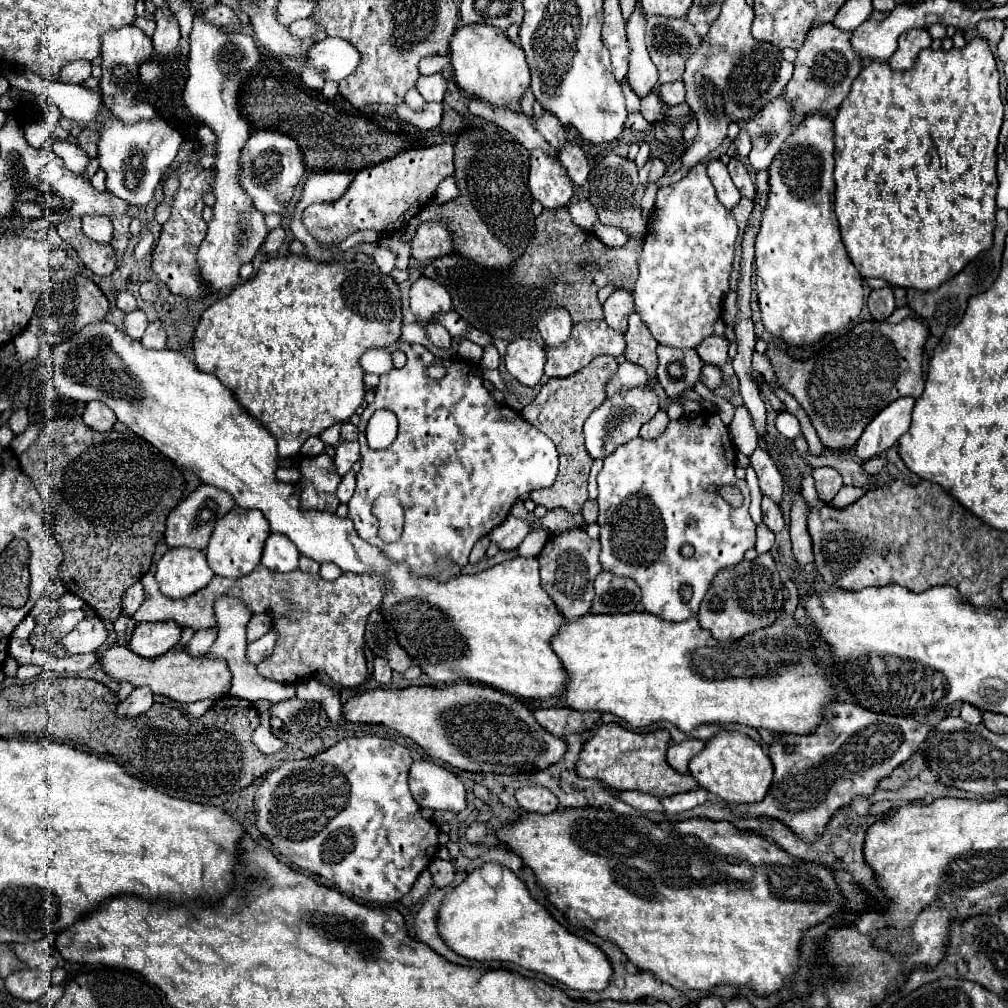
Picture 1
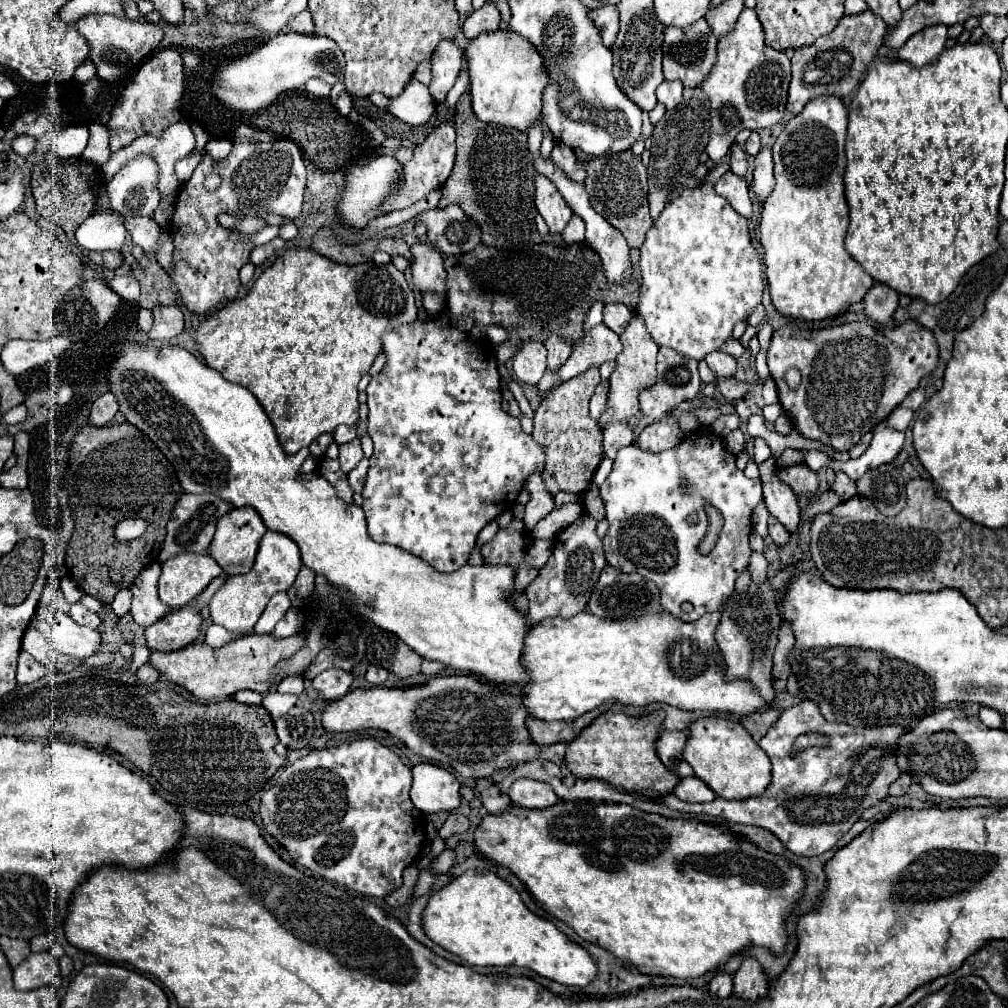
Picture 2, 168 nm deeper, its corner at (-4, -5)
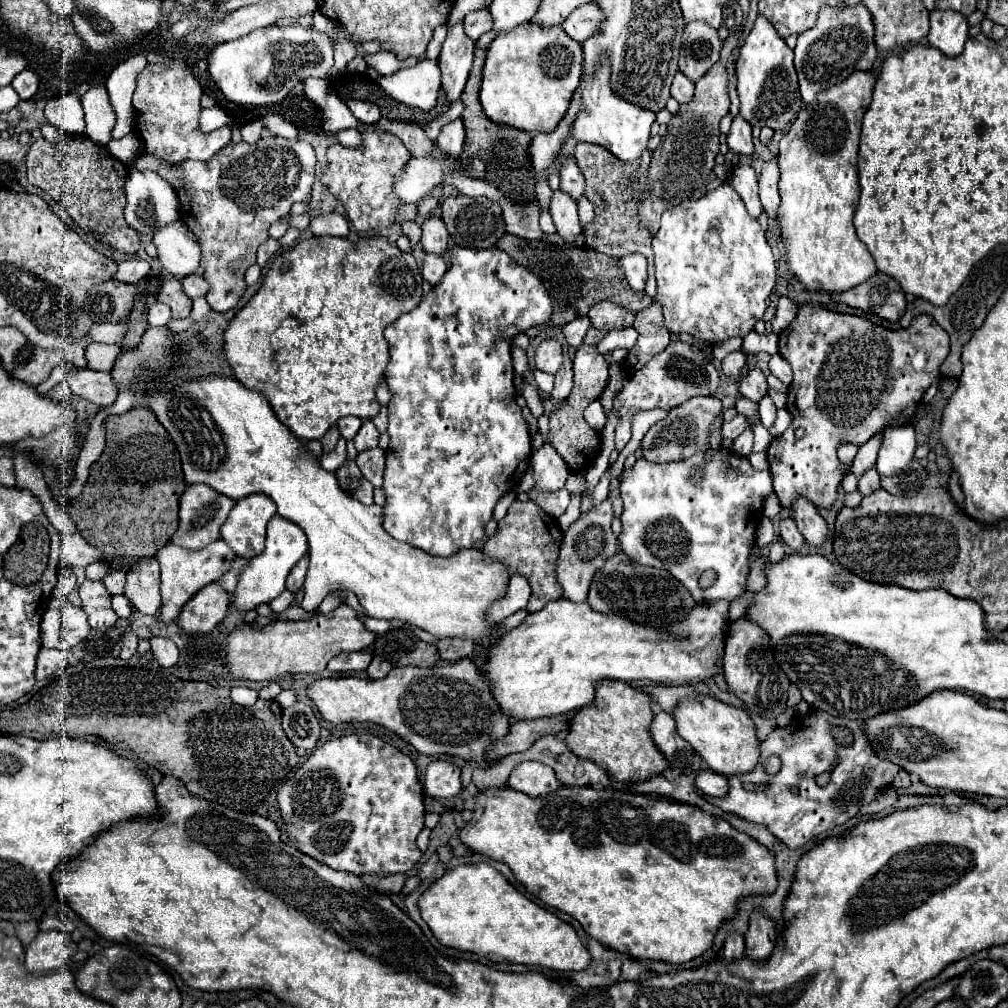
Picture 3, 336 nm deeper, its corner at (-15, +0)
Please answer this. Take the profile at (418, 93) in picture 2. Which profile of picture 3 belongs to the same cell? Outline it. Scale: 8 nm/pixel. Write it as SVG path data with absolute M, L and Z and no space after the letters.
M419 60L419 64L411 68L401 68L391 76L381 76L379 86L393 100L429 112L437 104L441 72L435 62Z

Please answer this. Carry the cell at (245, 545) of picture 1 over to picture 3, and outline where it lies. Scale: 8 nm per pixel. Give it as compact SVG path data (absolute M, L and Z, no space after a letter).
M253 494L237 500L227 522L221 526L221 538L237 556L251 560L263 552L265 528L275 514L277 508L265 494Z

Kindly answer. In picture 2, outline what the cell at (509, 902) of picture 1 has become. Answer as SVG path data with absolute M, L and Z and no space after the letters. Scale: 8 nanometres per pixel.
M468 869L462 875L454 877L446 887L434 891L422 913L424 933L442 949L458 955L470 965L486 967L486 965L516 965L536 971L538 975L564 983L584 987L596 977L596 963L592 963L590 955L578 945L572 943L552 921L534 915L520 899L518 891L504 879L494 873L478 873L476 869Z

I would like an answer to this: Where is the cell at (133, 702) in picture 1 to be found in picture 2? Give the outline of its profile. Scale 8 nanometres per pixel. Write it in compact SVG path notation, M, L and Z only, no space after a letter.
M144 663L142 667L138 667L136 675L138 675L140 683L144 683L144 685L152 685L158 679L158 673L156 673L156 669L150 663Z

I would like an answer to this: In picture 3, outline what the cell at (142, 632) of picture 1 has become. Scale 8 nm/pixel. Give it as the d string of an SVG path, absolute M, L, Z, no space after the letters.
M213 582L199 590L177 616L177 626L181 632L197 634L197 632L211 632L223 618L229 606L229 594Z

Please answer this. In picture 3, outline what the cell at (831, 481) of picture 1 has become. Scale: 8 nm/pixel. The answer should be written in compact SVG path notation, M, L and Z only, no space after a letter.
M869 468L867 472L863 472L863 476L859 478L859 484L857 484L857 490L861 492L861 496L867 496L871 492L875 492L879 488L879 472L875 468Z

